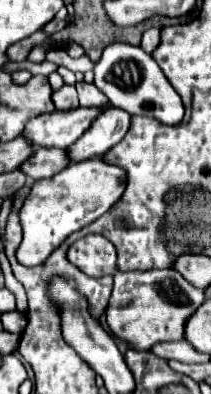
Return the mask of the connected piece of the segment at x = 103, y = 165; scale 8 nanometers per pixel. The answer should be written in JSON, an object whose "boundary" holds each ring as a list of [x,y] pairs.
{"boundary":[[[102,158],[72,162],[56,176],[36,180],[30,196],[20,208],[24,240],[16,252],[17,260],[29,267],[42,264],[54,252],[54,248],[58,248],[58,244],[62,244],[72,232],[92,224],[96,218],[106,214],[122,196],[124,188],[126,172],[120,166],[104,162]]]}

